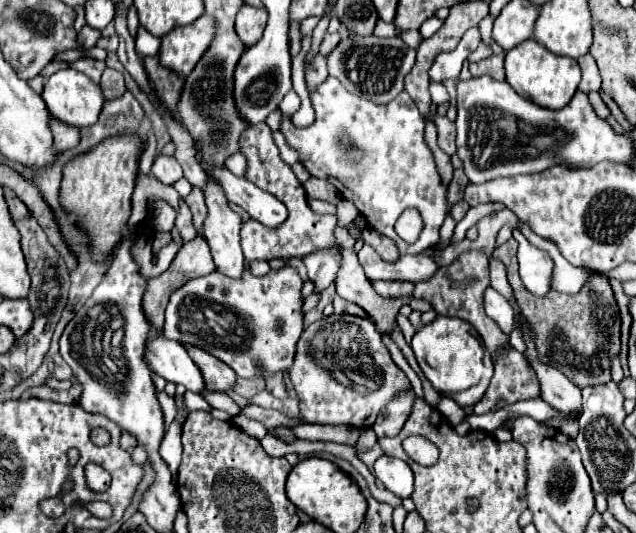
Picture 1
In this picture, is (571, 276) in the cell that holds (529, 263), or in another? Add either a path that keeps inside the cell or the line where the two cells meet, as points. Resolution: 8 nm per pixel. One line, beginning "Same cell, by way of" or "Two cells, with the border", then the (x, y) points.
Two cells, with the border (516, 227), (524, 234), (529, 244), (542, 251), (546, 251), (552, 258), (553, 269), (550, 290)

